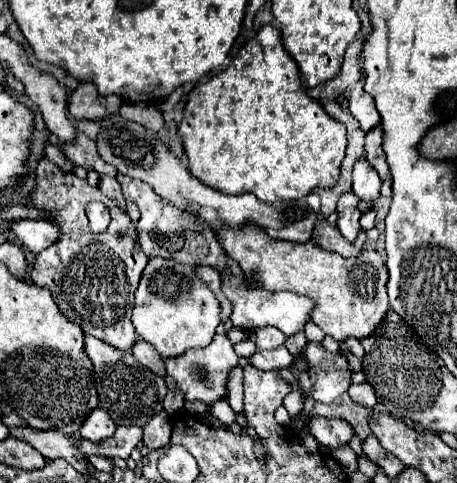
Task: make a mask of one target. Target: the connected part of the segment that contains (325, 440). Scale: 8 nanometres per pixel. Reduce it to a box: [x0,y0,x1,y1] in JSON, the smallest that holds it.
[308,416,354,448]

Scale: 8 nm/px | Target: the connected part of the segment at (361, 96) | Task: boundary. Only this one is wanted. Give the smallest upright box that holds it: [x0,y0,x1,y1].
[350,76,380,132]

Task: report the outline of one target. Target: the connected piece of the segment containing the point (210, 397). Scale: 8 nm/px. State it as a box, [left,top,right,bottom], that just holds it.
[164,334,238,404]

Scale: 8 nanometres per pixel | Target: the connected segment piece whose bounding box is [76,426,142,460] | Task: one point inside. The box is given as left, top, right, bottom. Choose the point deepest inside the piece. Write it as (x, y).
(125, 439)

